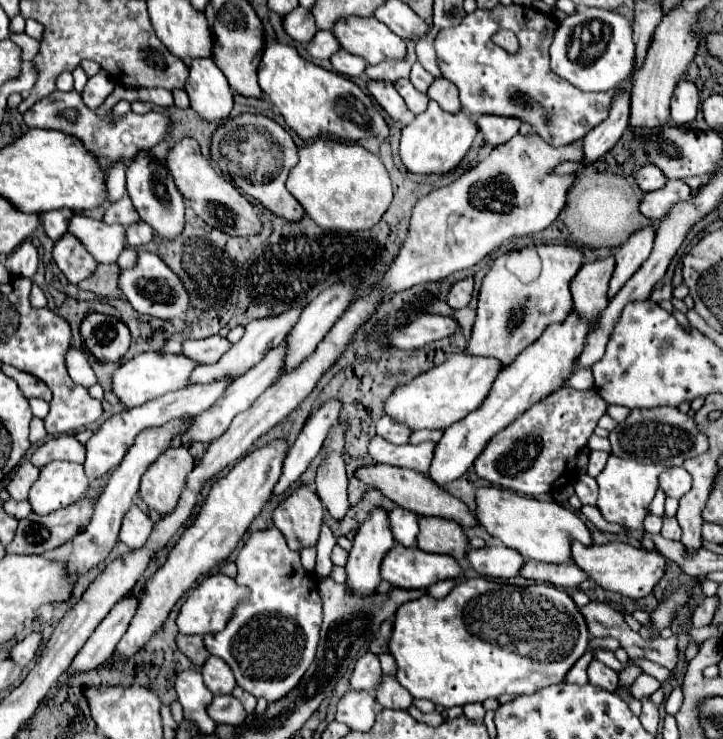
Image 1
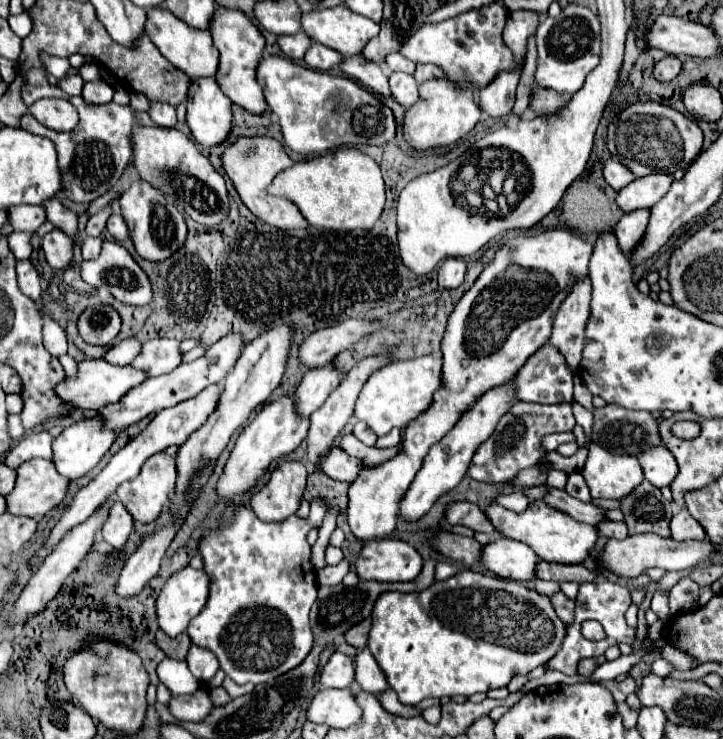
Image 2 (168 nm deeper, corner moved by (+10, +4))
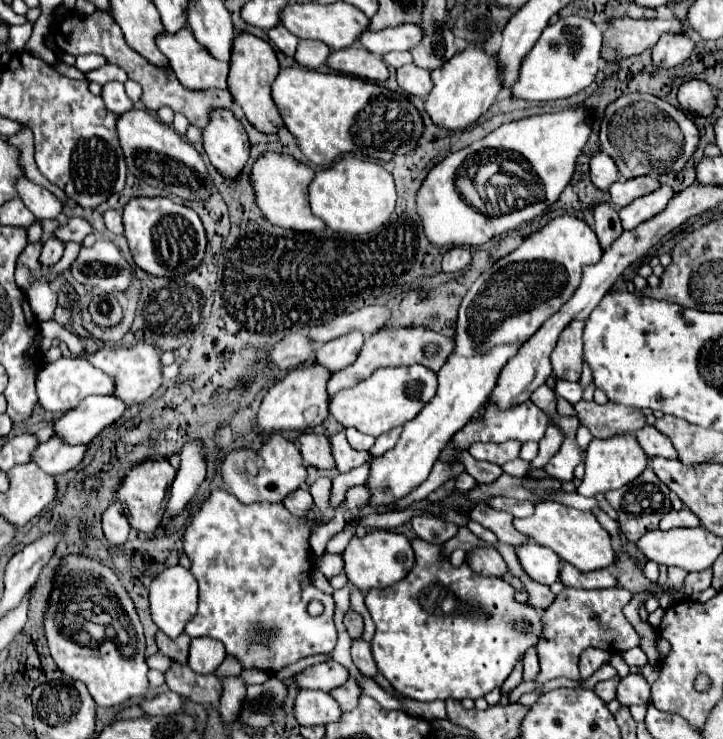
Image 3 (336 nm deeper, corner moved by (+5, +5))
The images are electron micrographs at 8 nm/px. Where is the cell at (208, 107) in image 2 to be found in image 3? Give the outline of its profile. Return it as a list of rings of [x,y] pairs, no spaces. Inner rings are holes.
[[[227,108],[211,112],[203,128],[203,148],[211,164],[227,178],[235,178],[249,158],[249,138],[243,124]]]

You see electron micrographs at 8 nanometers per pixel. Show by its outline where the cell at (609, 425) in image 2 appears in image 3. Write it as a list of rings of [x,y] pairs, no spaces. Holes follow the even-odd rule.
[[[577,402],[575,410],[579,422],[591,430],[595,438],[613,438],[619,434],[635,434],[645,426],[645,416],[637,408],[607,402],[603,406],[595,402]]]

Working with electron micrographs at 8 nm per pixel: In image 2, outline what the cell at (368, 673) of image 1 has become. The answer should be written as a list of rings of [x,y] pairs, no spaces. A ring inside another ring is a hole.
[[[332,653],[330,661],[322,667],[318,677],[320,677],[320,685],[328,687],[328,689],[346,689],[346,687],[350,687],[352,677],[354,677],[352,659],[342,655],[342,653]]]

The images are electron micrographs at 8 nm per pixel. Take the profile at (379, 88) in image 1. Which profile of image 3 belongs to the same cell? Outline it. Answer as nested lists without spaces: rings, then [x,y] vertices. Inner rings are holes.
[[[343,48],[343,50],[335,50],[327,64],[341,74],[351,74],[351,76],[359,76],[371,82],[385,82],[389,78],[389,68],[383,62],[383,58],[371,54],[365,48]]]

